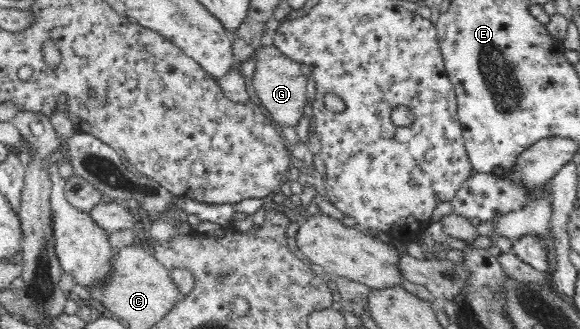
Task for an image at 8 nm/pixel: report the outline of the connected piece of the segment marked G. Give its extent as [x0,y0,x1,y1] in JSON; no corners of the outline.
[249,45,308,127]

